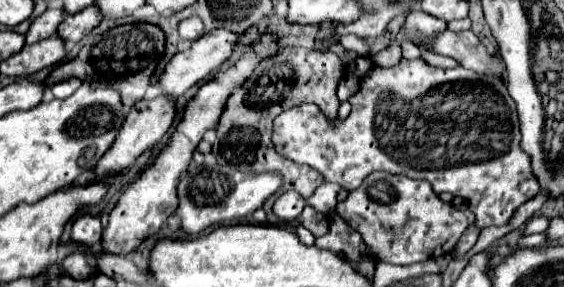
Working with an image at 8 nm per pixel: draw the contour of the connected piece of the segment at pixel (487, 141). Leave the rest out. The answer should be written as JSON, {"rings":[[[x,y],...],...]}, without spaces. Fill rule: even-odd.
{"rings":[[[401,59],[399,65],[381,69],[373,67],[361,81],[359,91],[351,97],[351,115],[345,121],[329,123],[317,105],[297,105],[275,117],[273,143],[281,155],[295,163],[307,163],[317,169],[325,181],[337,183],[347,191],[357,189],[373,171],[403,173],[411,179],[425,179],[435,193],[453,193],[465,199],[475,215],[473,227],[507,225],[513,213],[539,191],[531,171],[531,159],[521,151],[519,119],[507,87],[497,77],[481,77],[463,67],[431,69],[423,59]]]}

